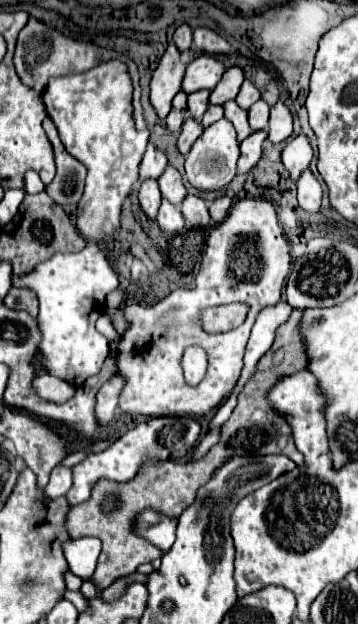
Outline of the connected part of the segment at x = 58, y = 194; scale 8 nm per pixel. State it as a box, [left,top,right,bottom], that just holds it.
[43,117,87,205]

